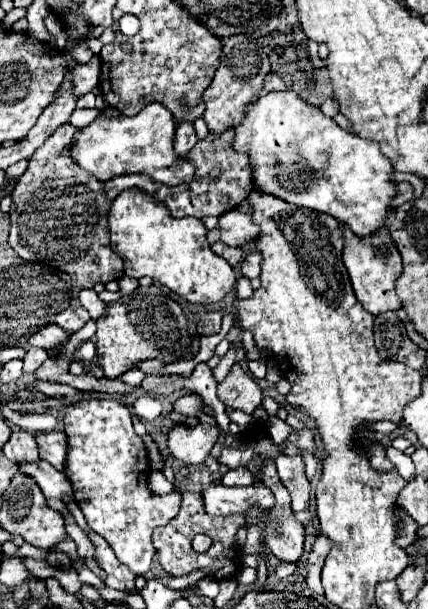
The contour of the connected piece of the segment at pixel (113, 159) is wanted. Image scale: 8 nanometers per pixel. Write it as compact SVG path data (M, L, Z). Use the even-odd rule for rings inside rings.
M147 104L135 116L105 116L99 114L91 124L81 128L71 142L71 158L97 180L111 180L121 174L147 174L153 180L177 186L193 178L193 164L179 160L173 152L175 138L175 120L159 104Z

